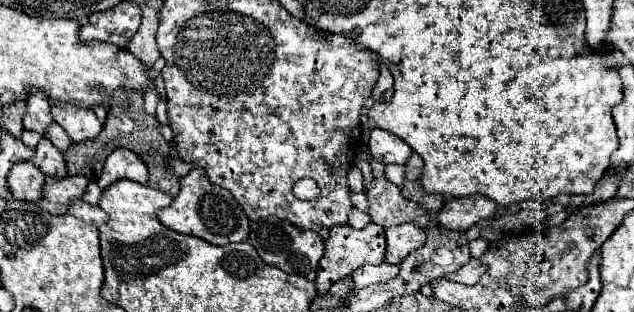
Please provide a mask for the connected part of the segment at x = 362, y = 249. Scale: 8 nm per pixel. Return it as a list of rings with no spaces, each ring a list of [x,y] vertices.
[[[376,223],[366,225],[364,229],[354,229],[350,225],[334,225],[330,229],[330,237],[324,241],[324,255],[318,263],[318,277],[316,277],[316,289],[318,295],[324,295],[332,283],[336,283],[338,279],[350,277],[358,267],[370,263],[370,265],[378,265],[384,261],[384,251],[386,251],[386,243],[384,243],[384,229],[378,227]]]

